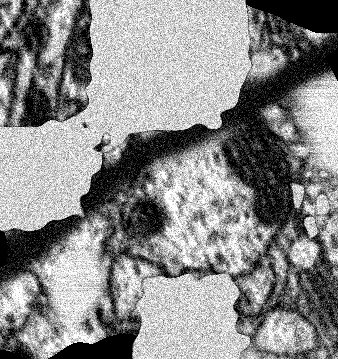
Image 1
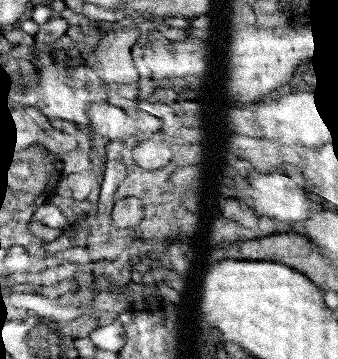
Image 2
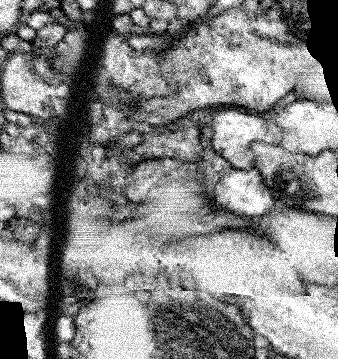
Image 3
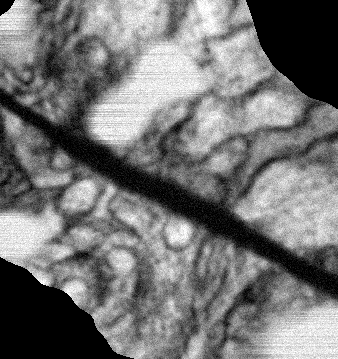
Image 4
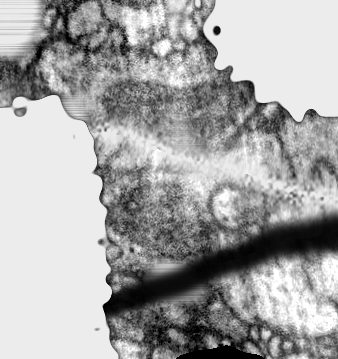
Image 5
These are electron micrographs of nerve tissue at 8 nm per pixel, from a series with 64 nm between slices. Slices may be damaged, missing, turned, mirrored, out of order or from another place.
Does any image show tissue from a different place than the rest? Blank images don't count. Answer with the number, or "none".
1

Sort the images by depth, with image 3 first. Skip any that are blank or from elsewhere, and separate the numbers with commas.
3, 2, 4, 5

